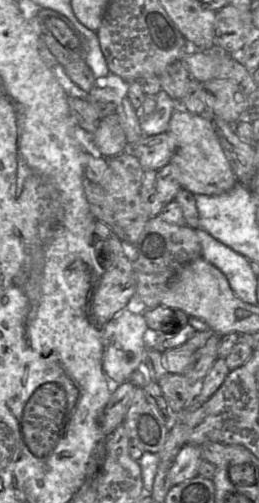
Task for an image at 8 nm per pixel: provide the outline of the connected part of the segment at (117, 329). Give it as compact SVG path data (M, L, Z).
M126 307L108 323L102 368L113 382L122 384L142 362L148 326L143 314L134 314Z

